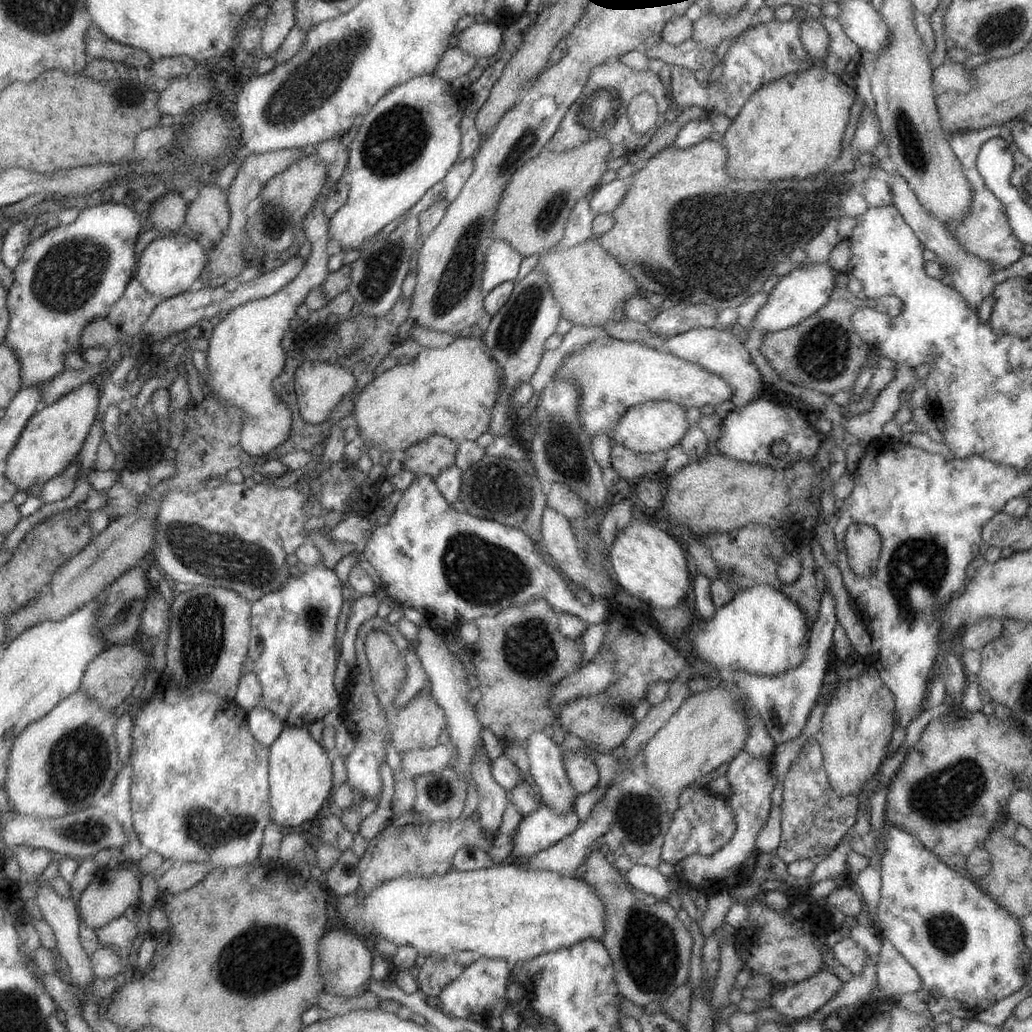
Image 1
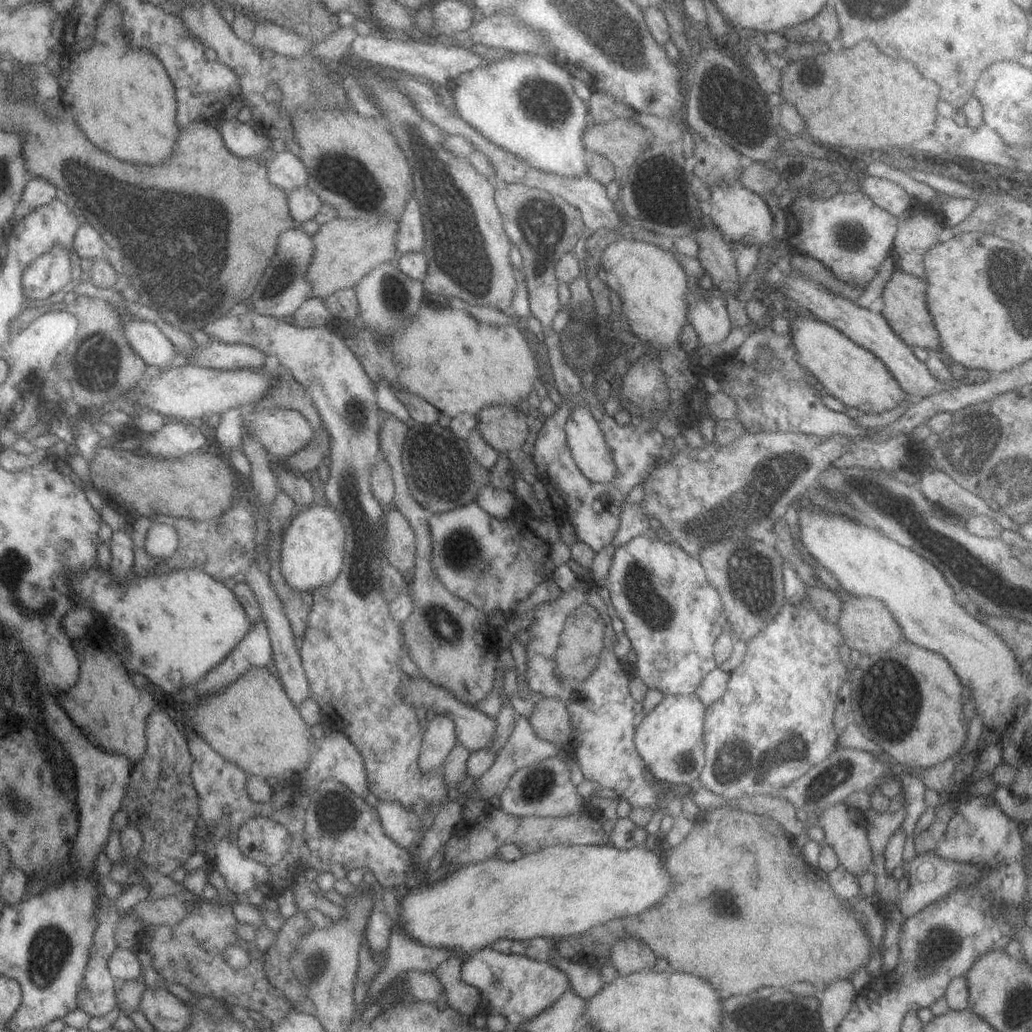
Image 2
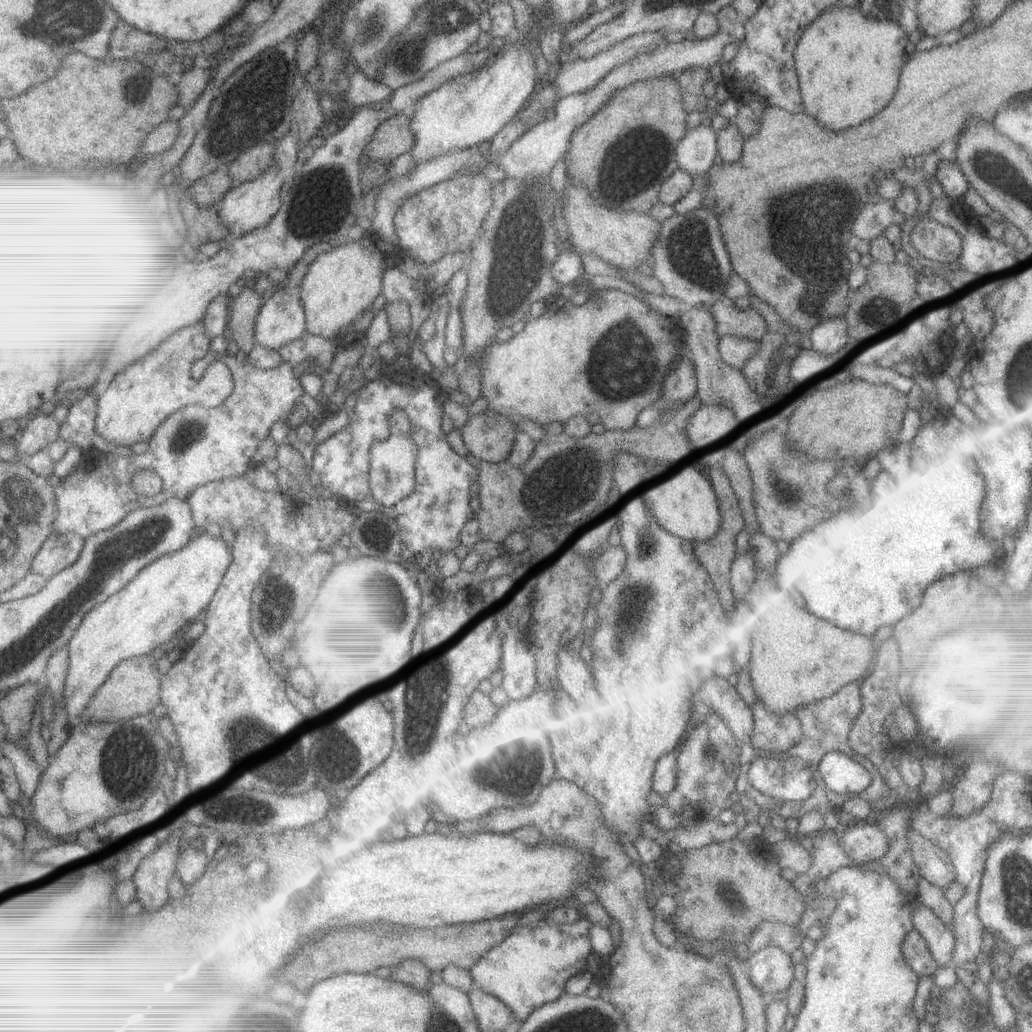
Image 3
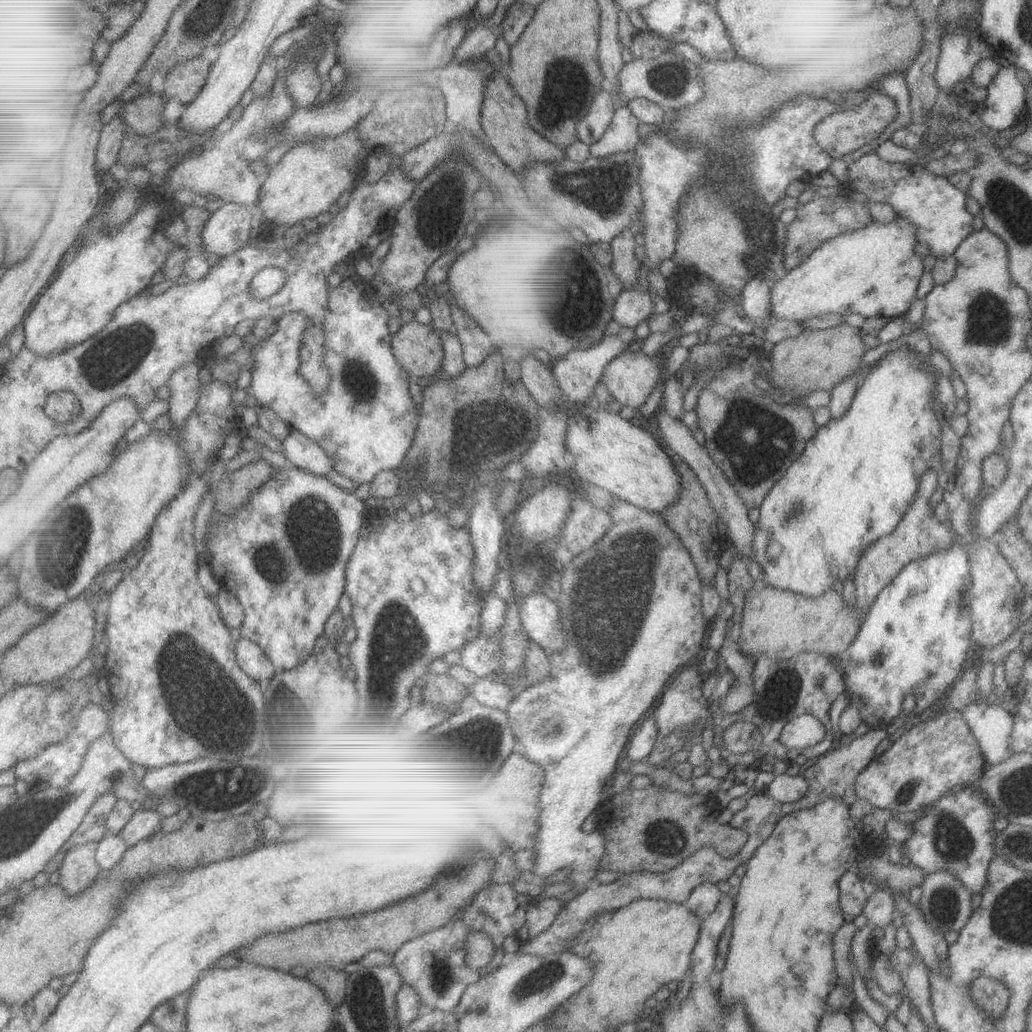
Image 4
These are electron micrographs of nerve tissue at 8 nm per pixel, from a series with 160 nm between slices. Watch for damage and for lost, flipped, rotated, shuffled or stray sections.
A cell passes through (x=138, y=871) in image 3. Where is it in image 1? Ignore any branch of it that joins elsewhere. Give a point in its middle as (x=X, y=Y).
(x=109, y=894)

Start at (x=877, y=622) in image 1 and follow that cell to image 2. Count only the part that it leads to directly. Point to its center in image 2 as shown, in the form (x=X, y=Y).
(x=34, y=527)

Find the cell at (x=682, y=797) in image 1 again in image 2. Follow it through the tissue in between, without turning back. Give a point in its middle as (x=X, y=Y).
(x=263, y=839)

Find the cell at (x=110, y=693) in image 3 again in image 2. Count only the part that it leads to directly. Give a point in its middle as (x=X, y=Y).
(x=866, y=625)

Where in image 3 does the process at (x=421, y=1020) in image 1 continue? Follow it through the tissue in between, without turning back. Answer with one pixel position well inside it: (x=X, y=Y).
(x=492, y=1016)

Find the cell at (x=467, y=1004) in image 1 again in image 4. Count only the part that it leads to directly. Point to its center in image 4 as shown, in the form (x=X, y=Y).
(x=433, y=962)

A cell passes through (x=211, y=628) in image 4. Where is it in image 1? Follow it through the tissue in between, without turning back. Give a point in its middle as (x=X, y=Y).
(x=198, y=785)

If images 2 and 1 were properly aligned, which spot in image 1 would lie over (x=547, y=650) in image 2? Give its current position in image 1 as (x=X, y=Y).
(x=417, y=658)

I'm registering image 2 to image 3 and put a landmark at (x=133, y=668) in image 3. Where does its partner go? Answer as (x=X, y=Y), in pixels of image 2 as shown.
(x=887, y=609)

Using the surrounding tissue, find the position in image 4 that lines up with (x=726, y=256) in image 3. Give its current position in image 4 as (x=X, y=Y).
(x=649, y=207)

